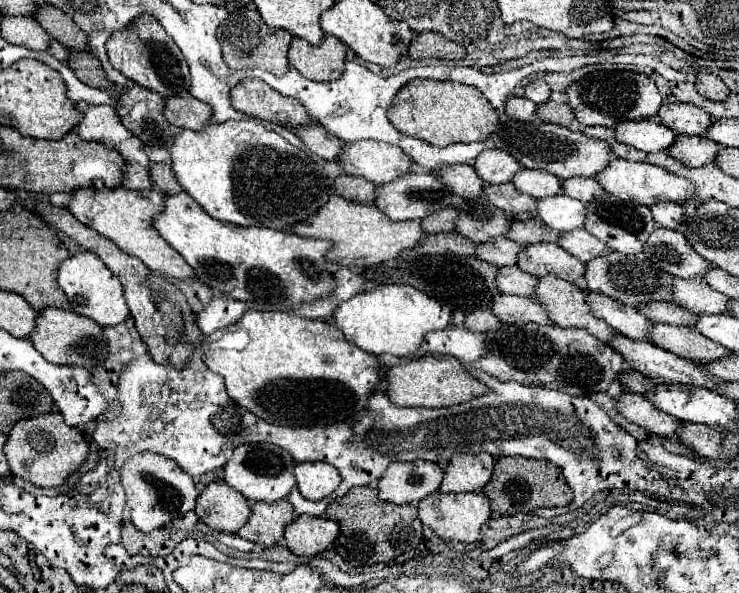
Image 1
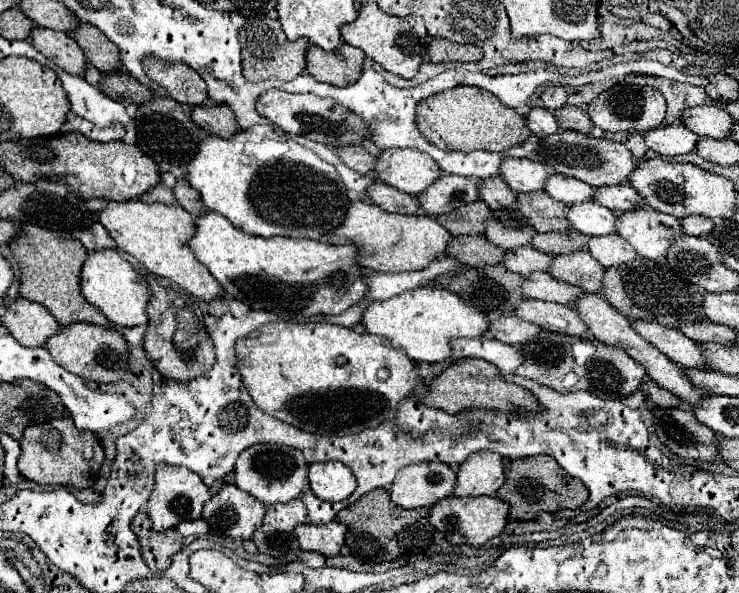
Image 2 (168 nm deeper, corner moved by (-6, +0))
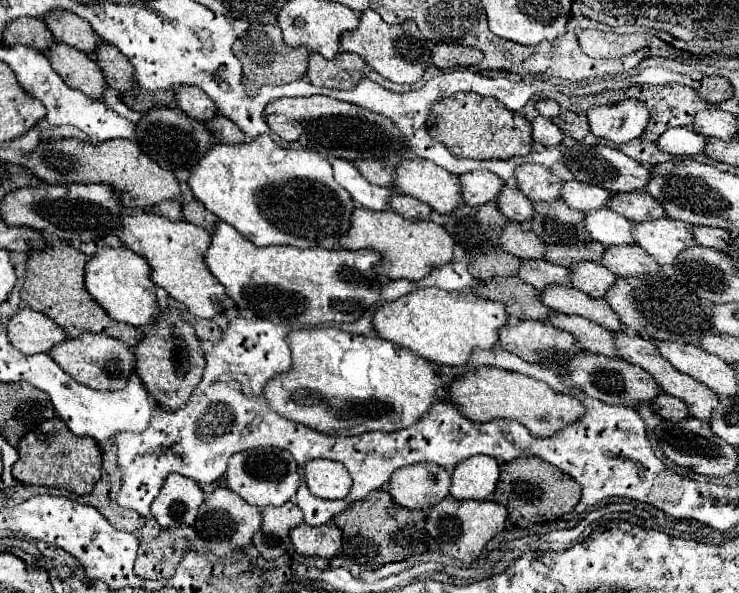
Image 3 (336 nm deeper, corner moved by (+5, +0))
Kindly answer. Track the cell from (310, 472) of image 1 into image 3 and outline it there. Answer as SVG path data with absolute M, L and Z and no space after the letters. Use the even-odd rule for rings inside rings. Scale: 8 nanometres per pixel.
M309 460L303 466L307 488L317 498L345 498L351 488L351 476L341 462L333 460Z

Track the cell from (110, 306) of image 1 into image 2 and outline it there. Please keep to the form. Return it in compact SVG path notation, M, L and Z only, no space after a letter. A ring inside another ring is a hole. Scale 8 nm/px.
M116 248L98 250L88 256L82 266L82 294L84 298L104 312L104 316L116 326L140 326L148 322L146 304L150 302L150 288L144 274L134 268L124 252Z

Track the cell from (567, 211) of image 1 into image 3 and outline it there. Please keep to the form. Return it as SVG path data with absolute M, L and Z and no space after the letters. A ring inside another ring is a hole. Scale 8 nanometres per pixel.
M599 208L599 210L585 212L583 226L585 226L587 234L593 240L601 242L603 246L633 244L633 238L631 238L633 222L627 220L625 216L613 212L611 208Z

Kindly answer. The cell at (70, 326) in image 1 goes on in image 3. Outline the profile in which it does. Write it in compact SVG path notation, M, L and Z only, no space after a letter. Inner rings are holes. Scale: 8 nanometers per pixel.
M83 332L77 338L63 340L61 344L55 344L51 348L49 356L73 380L77 380L89 388L95 388L95 390L121 390L127 384L127 378L135 368L133 350L123 340L105 336L105 334L93 334L93 332Z

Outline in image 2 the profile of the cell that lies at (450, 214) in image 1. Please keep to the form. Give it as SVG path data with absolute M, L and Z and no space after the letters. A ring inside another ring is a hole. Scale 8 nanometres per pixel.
M478 200L442 214L436 220L452 236L484 236L484 222L488 218L492 218L492 210L482 200Z

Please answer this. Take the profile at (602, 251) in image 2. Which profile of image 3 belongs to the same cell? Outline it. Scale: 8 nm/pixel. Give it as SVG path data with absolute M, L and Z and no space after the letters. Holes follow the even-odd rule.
M635 244L607 246L601 264L609 268L615 276L631 276L631 274L635 276L635 274L649 274L661 270L661 266Z

